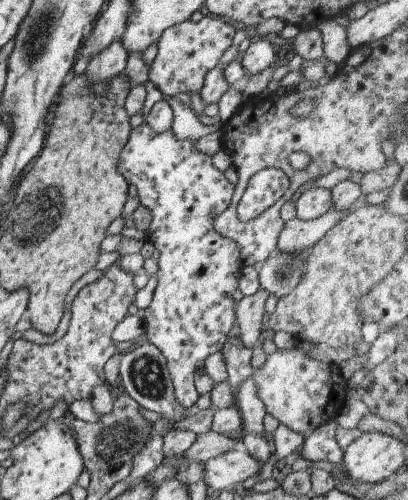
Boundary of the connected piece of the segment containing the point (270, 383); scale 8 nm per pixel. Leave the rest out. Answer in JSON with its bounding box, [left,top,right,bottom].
[252,346,346,438]

